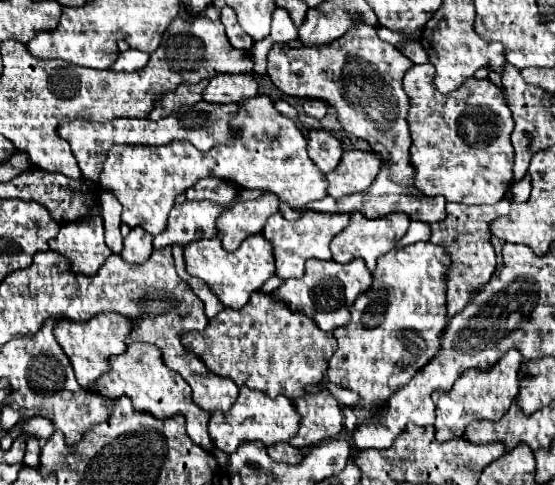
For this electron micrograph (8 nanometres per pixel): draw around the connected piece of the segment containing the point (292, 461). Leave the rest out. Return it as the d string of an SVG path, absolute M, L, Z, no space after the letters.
M277 443L277 445L271 445L267 447L267 453L273 461L279 461L279 463L287 463L287 465L297 465L299 463L299 449L291 447L289 443Z

